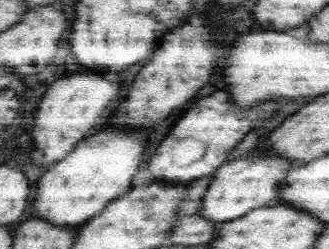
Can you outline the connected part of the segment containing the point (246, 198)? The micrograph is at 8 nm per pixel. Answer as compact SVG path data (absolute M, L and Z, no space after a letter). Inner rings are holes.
M252 151L247 156L229 163L224 162L214 172L214 178L202 199L202 208L201 211L198 210L198 215L208 220L224 222L247 215L255 208L276 206L280 201L280 184L284 182L286 172L298 164L286 157L260 151Z

